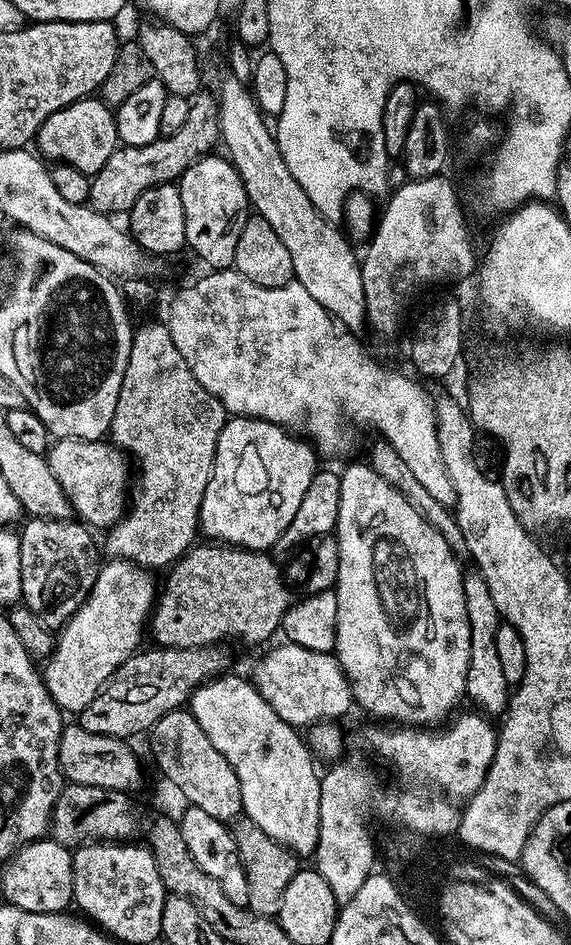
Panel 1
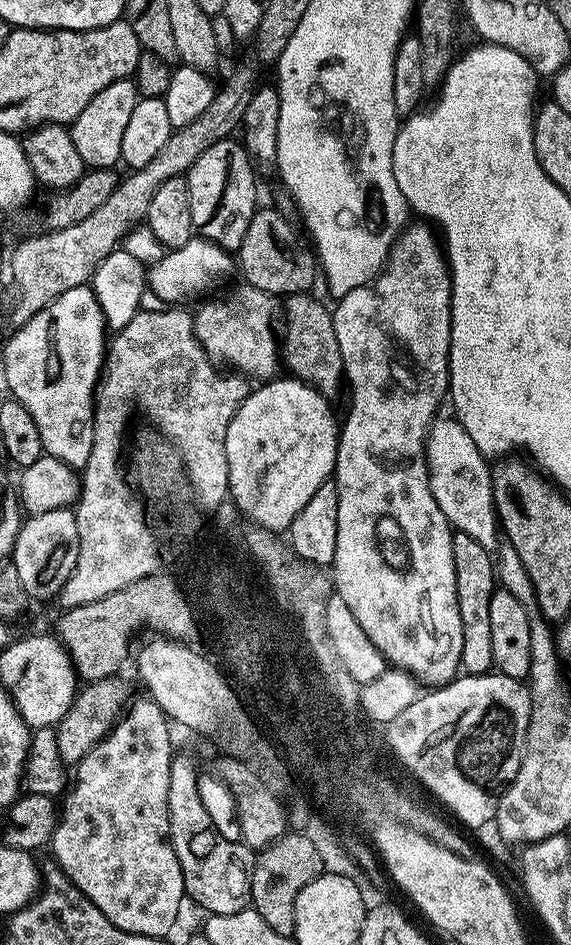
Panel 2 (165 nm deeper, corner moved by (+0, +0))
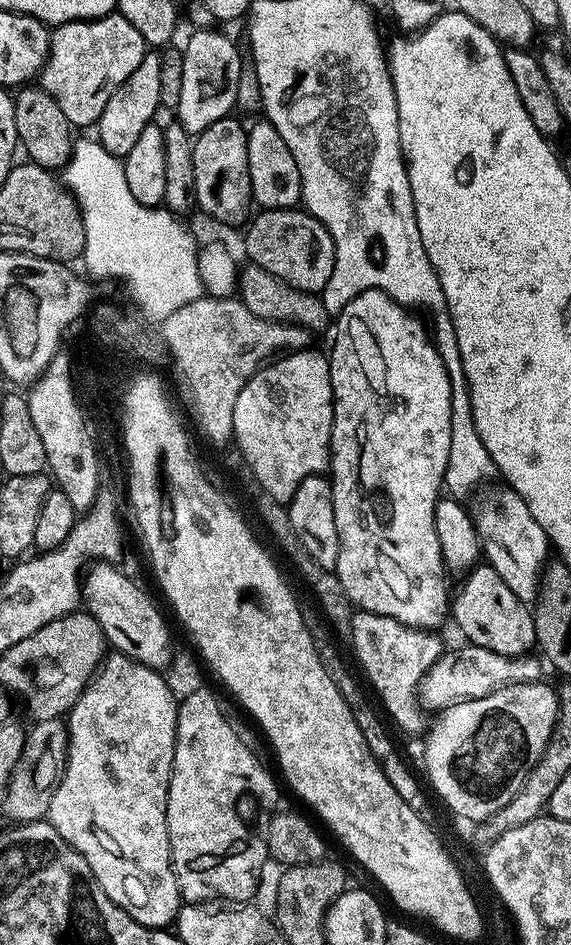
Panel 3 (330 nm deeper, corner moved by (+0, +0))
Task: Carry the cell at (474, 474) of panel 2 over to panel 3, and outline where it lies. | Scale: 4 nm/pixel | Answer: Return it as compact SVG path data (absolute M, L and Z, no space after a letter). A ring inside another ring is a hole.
M499 487L481 491L470 504L472 520L480 535L480 550L486 563L498 570L498 578L502 578L518 598L532 602L540 594L540 580L550 560L550 541L524 499L510 487Z

